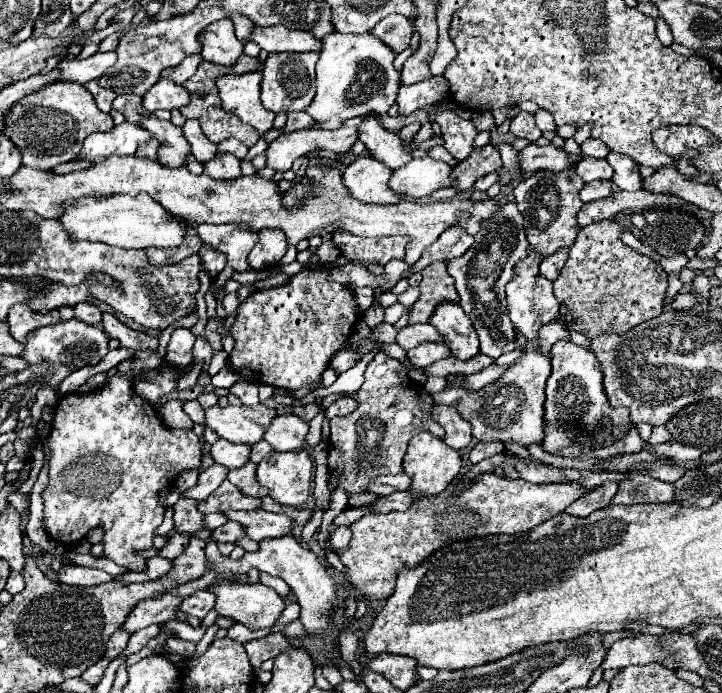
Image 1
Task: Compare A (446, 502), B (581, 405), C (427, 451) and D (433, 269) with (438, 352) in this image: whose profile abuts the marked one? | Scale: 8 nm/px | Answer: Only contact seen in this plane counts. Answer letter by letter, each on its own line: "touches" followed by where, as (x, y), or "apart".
A: apart
B: apart
C: apart
D: apart

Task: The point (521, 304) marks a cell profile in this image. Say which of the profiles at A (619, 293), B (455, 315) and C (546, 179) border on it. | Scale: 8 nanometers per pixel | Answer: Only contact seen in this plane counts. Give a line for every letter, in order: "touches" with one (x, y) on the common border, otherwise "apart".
A: touches (555, 297)
B: apart
C: touches (538, 251)

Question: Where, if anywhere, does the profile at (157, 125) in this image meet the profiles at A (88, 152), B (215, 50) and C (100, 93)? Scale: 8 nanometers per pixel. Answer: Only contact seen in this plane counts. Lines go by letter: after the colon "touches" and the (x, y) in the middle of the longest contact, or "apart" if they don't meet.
A: touches (147, 129)
B: apart
C: apart

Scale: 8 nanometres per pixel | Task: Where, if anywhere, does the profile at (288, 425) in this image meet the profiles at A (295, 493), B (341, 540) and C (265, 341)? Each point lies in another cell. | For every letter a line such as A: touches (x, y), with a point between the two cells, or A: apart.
A: touches (291, 451)
B: apart
C: apart

